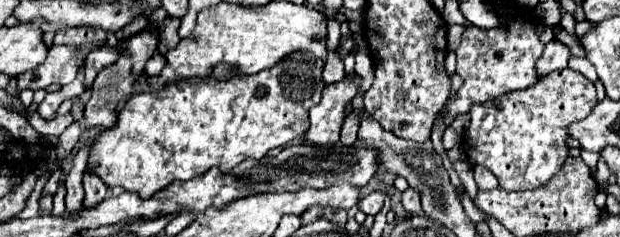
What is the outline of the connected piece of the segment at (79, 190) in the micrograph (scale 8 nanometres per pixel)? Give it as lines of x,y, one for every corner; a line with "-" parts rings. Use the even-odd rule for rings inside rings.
83,145
75,157
75,165
73,169
69,171
67,179
65,179
65,187
67,187
67,195
65,195
65,205
67,205
67,211
73,215
73,213
79,213
83,209
83,185
81,185
81,179
83,179
83,173
85,173
85,167
87,167
87,149
89,145

